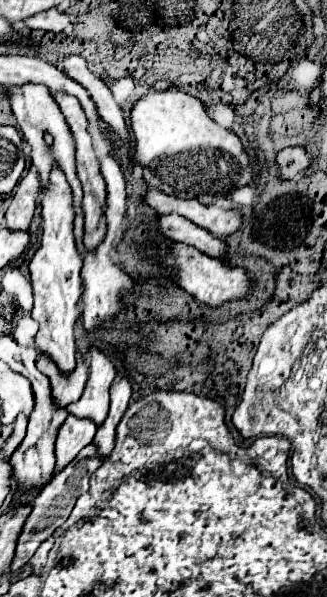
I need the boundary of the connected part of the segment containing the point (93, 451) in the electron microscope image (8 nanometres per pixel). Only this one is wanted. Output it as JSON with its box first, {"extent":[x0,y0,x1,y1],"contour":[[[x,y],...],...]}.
{"extent":[16,442,102,562],"contour":[[[94,442],[90,446],[86,446],[72,462],[68,462],[60,472],[54,474],[54,478],[50,480],[50,484],[38,494],[38,498],[34,500],[34,508],[32,508],[32,514],[28,516],[24,528],[22,528],[22,534],[18,538],[18,546],[16,546],[16,552],[18,552],[18,562],[22,560],[30,560],[34,556],[34,552],[38,550],[38,546],[50,538],[58,526],[62,526],[64,520],[68,520],[78,496],[86,494],[88,488],[90,488],[90,476],[102,466],[102,460],[98,456],[98,448],[94,446]]]}

